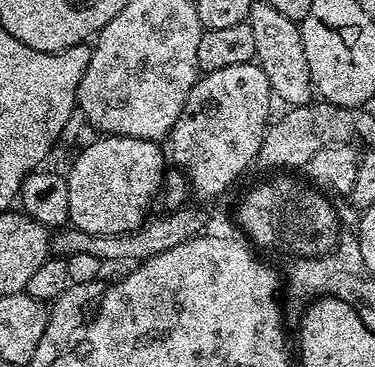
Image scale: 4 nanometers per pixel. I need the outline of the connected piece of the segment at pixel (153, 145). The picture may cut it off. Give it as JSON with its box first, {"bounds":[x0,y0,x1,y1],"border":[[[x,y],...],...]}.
{"bounds":[67,135,167,236],"border":[[[102,135],[101,140],[89,144],[77,156],[77,161],[67,171],[69,193],[71,194],[71,214],[69,224],[83,230],[87,234],[115,234],[121,236],[124,232],[134,232],[146,223],[150,215],[149,203],[153,195],[158,195],[167,171],[167,156],[162,145],[156,140],[140,140],[130,136]]]}

